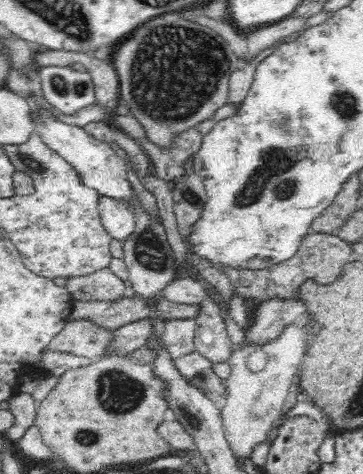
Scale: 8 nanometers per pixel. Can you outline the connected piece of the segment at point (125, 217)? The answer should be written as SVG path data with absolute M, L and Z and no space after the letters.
M99 195L98 214L111 238L123 241L134 226L134 217L123 200Z

